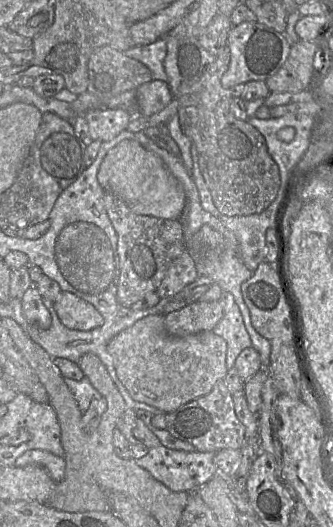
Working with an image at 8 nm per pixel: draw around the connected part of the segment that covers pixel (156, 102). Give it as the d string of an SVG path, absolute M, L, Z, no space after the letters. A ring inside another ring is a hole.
M151 80L135 90L139 113L144 116L162 111L173 99L169 84L161 80Z

